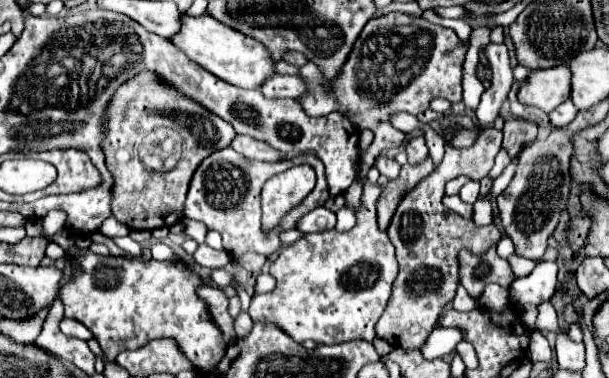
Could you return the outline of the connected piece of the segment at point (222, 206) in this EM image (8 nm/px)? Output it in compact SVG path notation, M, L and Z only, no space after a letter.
M226 147L220 151L214 151L200 163L196 173L192 175L192 183L188 189L188 197L184 203L184 217L202 221L208 229L218 231L222 235L224 249L232 253L234 257L254 251L270 257L276 253L282 243L274 235L264 235L262 231L262 209L260 209L260 189L264 181L280 171L286 171L292 161L254 161L238 155L234 149Z

